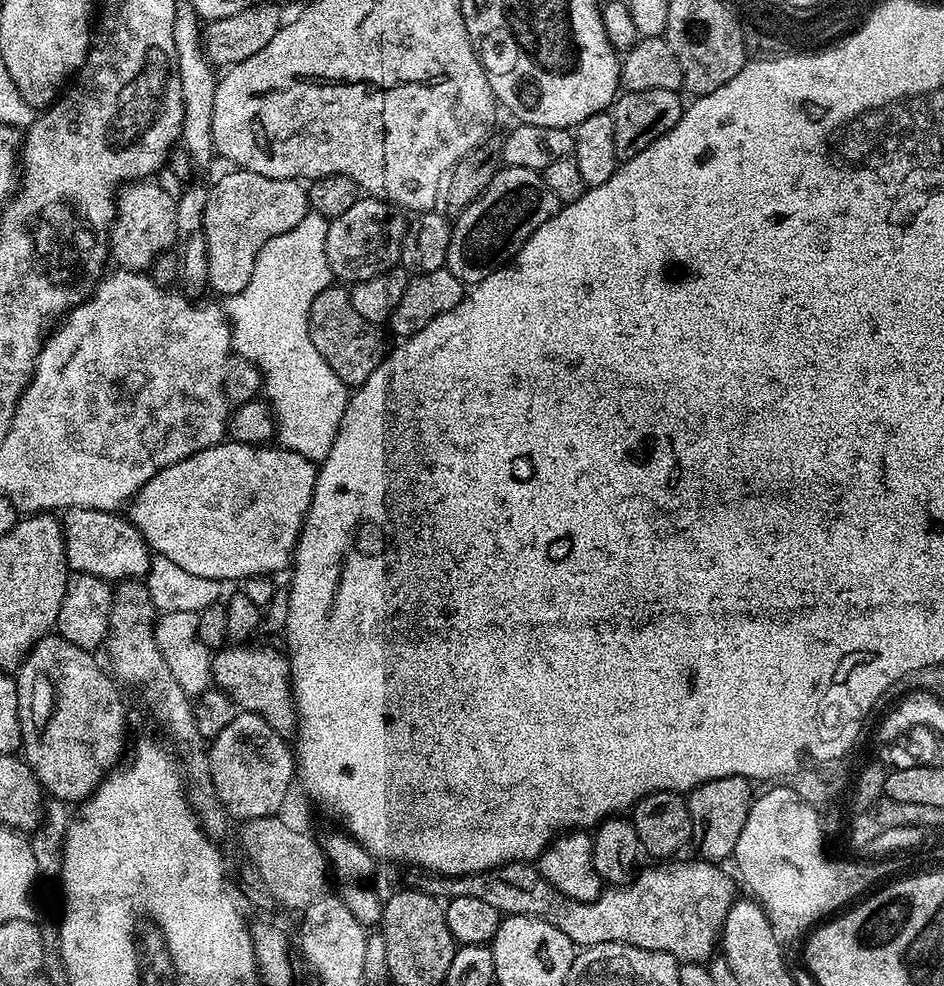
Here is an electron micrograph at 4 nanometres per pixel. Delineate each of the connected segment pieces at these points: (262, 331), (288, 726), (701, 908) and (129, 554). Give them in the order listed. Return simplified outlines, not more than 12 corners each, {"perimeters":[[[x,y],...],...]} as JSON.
{"perimeters":[[[310,210],[222,304],[279,447],[313,462],[350,395],[308,333],[334,280]],[[236,642],[212,656],[212,684],[239,711],[293,737],[287,657]],[[528,862],[421,875],[421,892],[542,916],[581,949],[713,959],[738,892],[660,862],[578,902]],[[116,512],[63,513],[72,572],[148,575],[153,553]]]}

